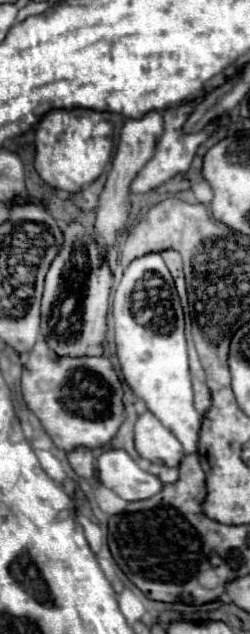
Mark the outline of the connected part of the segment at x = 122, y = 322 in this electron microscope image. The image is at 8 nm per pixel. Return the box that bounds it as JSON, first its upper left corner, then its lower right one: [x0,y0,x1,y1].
[113,253,203,455]

